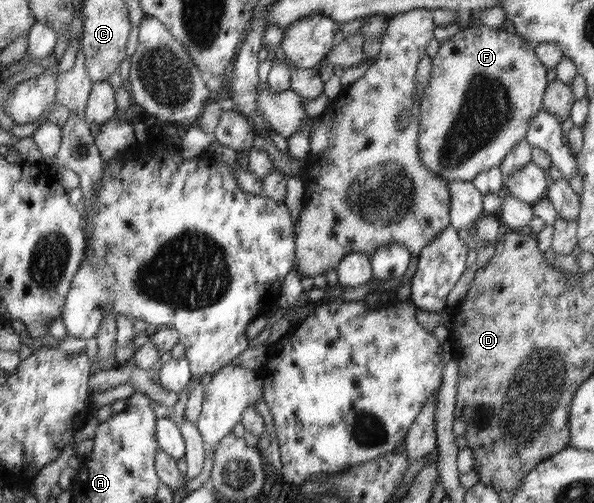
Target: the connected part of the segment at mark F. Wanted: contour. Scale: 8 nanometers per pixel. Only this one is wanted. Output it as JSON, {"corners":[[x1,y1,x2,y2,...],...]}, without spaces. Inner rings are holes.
{"corners":[[479,24,479,26,469,26,463,28,461,31,453,34,450,39,445,39,440,45,440,51,432,59,432,70,429,82,425,84,423,93,419,103,420,109,420,137,419,146,421,153,421,160,424,161,425,166,435,174,445,178,447,182,452,183,457,181,472,181,480,175,481,172,496,168,501,165,505,155,519,143,525,140,528,135,529,121,537,116,537,113,544,109,544,93,548,89,549,79,547,79,547,69,539,63,540,59,535,57,536,49,529,47,527,40,521,39,520,35,513,35,513,33,506,32,502,28,495,26,487,26]]}

